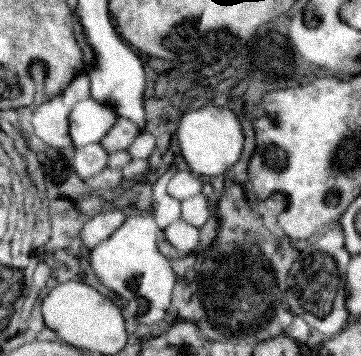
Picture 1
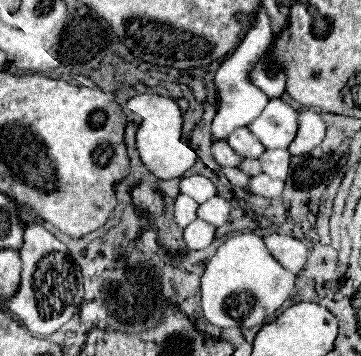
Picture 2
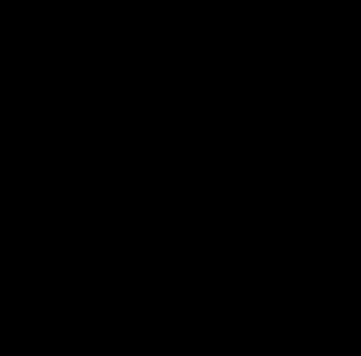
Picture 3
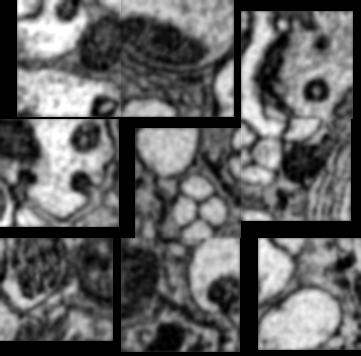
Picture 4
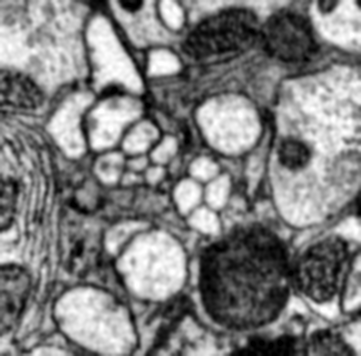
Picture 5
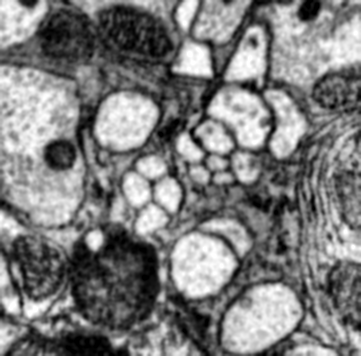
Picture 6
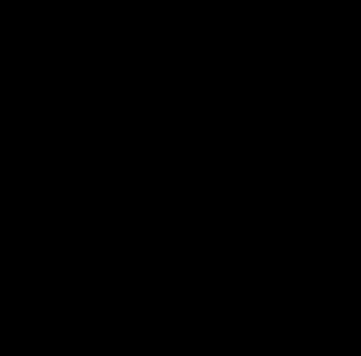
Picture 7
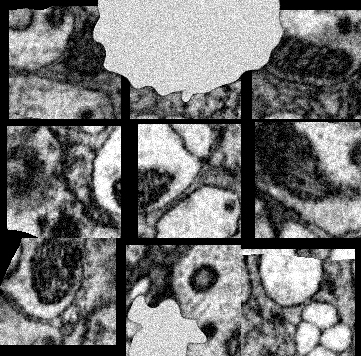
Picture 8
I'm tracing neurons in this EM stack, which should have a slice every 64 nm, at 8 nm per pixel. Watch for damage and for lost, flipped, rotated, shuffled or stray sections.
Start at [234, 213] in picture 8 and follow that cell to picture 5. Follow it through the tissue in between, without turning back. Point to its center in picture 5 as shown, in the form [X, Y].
[88, 317]

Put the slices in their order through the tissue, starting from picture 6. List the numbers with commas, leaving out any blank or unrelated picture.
6, 5, 1, 4, 2, 8

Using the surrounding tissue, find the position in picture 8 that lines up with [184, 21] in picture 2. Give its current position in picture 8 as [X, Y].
[312, 36]

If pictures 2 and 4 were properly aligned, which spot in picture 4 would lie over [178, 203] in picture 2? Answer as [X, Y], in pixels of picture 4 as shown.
[183, 204]

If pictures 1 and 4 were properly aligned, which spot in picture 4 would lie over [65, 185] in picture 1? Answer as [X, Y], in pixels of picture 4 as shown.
[287, 178]

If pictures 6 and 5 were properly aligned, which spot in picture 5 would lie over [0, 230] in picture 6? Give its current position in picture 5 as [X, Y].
[360, 230]

